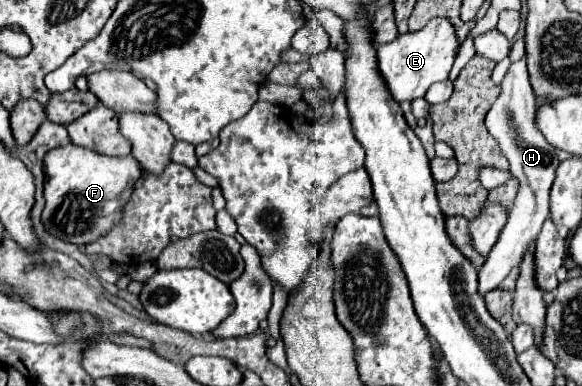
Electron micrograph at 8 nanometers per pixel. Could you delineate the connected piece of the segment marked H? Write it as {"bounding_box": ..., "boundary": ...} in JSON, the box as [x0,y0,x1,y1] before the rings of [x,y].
{"bounding_box":[478,55,560,295],"boundary":[[[526,55],[520,61],[510,65],[500,87],[502,87],[502,93],[486,115],[486,127],[490,135],[498,141],[506,159],[510,161],[510,173],[520,181],[520,189],[518,189],[514,207],[510,209],[508,223],[500,233],[498,243],[492,247],[488,259],[478,271],[478,293],[480,295],[486,295],[488,291],[498,289],[500,283],[510,273],[510,269],[522,263],[522,255],[526,253],[526,247],[530,247],[530,243],[538,237],[542,223],[548,217],[548,193],[556,177],[554,175],[556,167],[560,163],[556,149],[544,139],[544,135],[534,125],[536,99],[534,99],[534,89],[530,87]]]}

